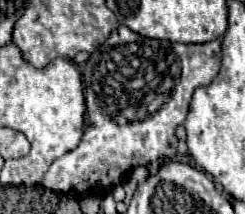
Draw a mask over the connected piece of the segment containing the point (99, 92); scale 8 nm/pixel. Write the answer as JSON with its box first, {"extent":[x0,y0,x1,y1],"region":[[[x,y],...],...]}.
{"extent":[42,25,222,197],"region":[[[120,25],[110,33],[110,37],[90,55],[82,67],[82,83],[86,97],[86,119],[88,125],[82,133],[80,145],[60,159],[56,159],[42,185],[56,193],[66,193],[74,197],[84,197],[88,193],[104,197],[110,189],[126,181],[126,173],[140,165],[150,165],[160,159],[172,159],[178,153],[176,127],[186,119],[186,109],[190,105],[196,87],[210,85],[222,65],[222,41],[214,39],[202,45],[184,45],[142,37],[128,27]]]}

